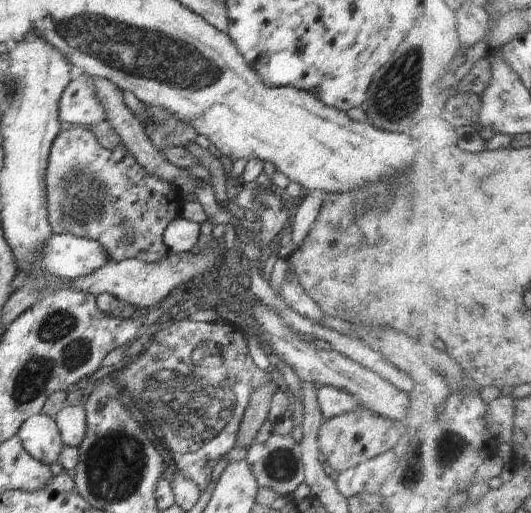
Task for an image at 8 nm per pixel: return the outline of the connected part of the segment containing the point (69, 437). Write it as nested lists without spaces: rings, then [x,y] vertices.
[[[83,405],[63,406],[54,417],[64,446],[79,448],[87,433],[86,414]]]

